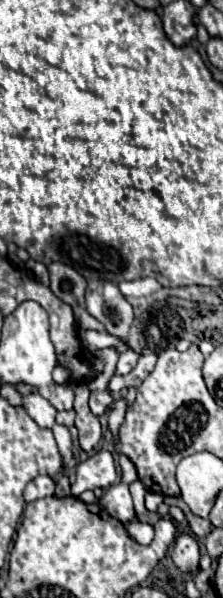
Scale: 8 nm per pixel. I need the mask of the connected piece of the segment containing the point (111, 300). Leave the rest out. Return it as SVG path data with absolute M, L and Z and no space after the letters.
M90 281L86 289L86 307L88 313L106 327L108 335L128 343L128 335L134 323L134 311L116 283Z

